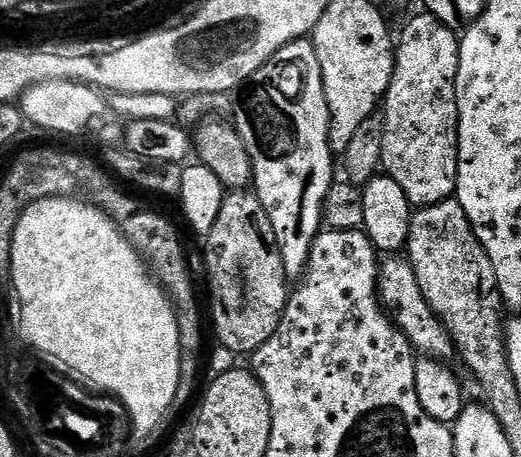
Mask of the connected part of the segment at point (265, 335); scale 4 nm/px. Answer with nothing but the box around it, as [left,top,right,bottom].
[203,193,290,356]

